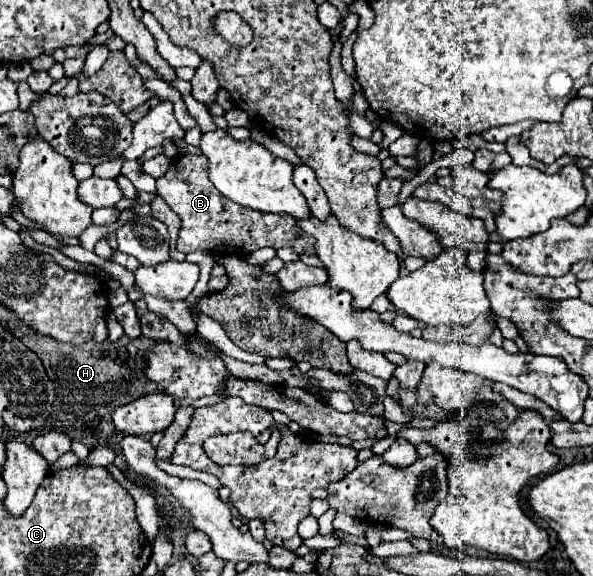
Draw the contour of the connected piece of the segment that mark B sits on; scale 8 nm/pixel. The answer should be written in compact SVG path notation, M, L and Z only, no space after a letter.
M183 154L171 160L169 170L165 172L165 176L157 178L157 194L167 202L167 206L181 218L181 230L179 230L179 240L177 240L177 250L183 254L195 252L195 250L211 250L211 252L225 252L225 254L235 254L235 256L249 256L251 252L271 246L271 248L291 248L297 254L315 254L315 238L305 234L293 216L289 214L265 214L265 212L257 212L257 210L249 210L245 206L237 206L235 202L229 202L229 198L225 198L209 180L209 166L207 166L207 158L205 154Z

